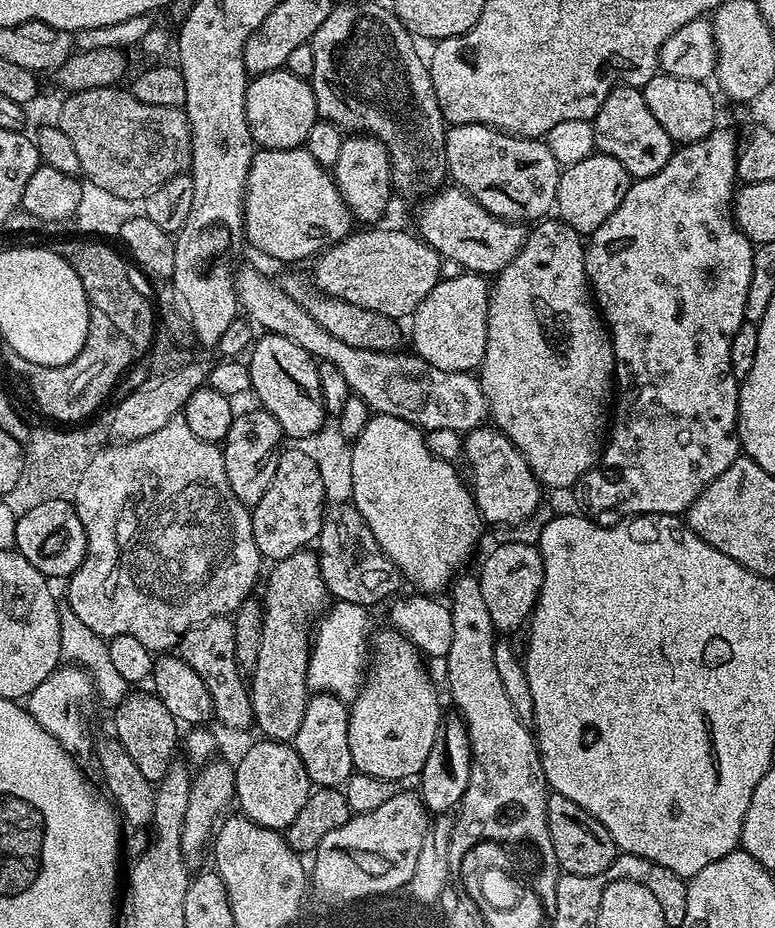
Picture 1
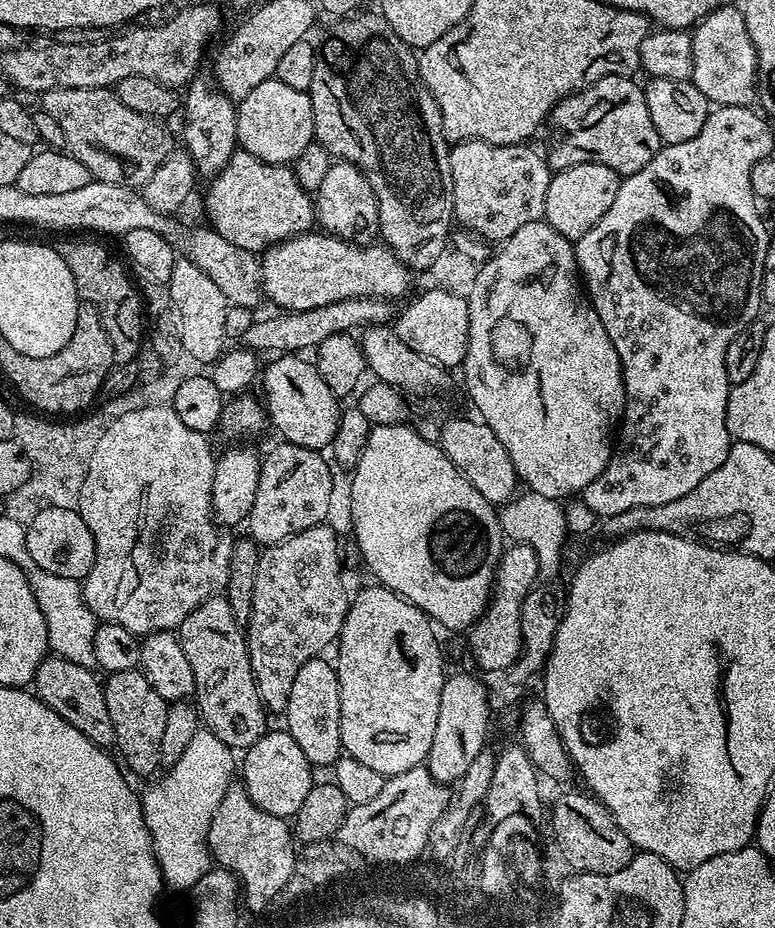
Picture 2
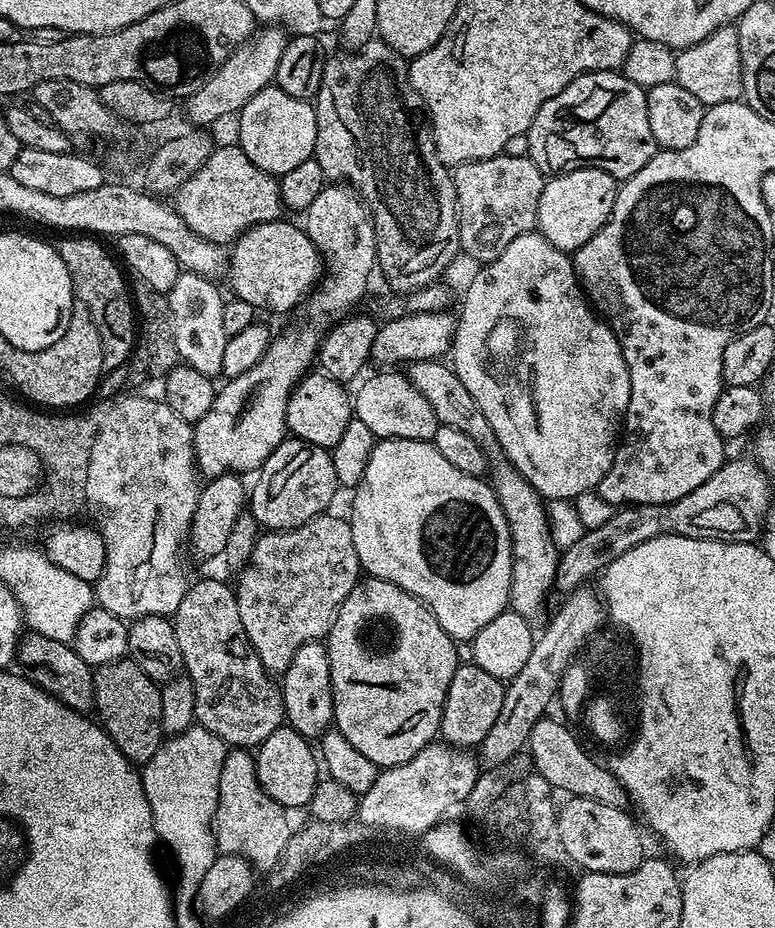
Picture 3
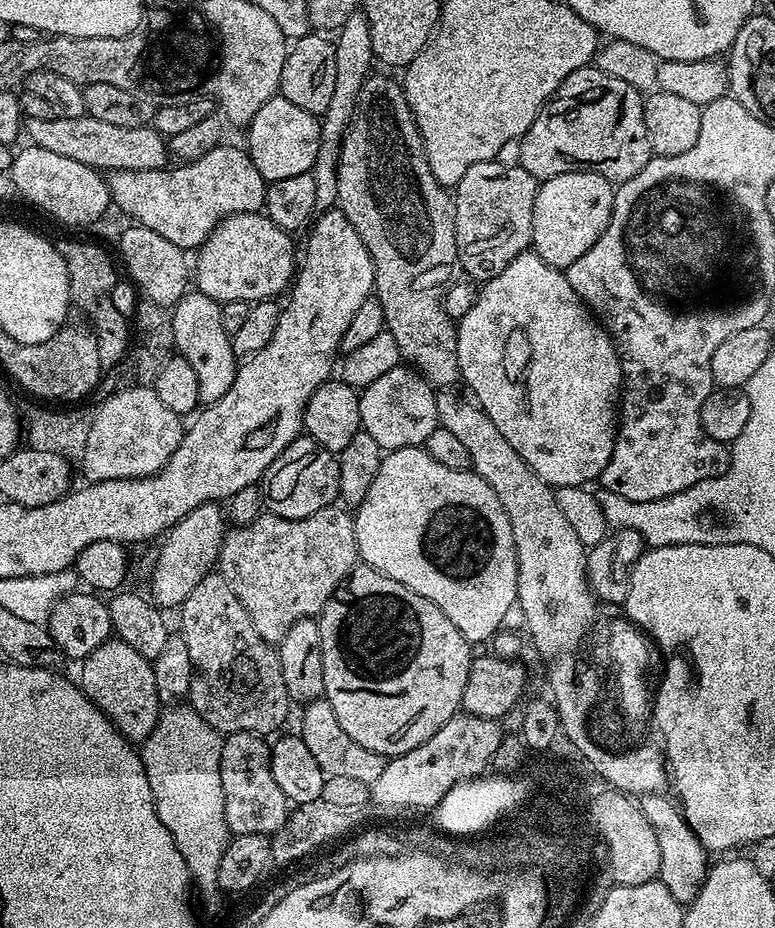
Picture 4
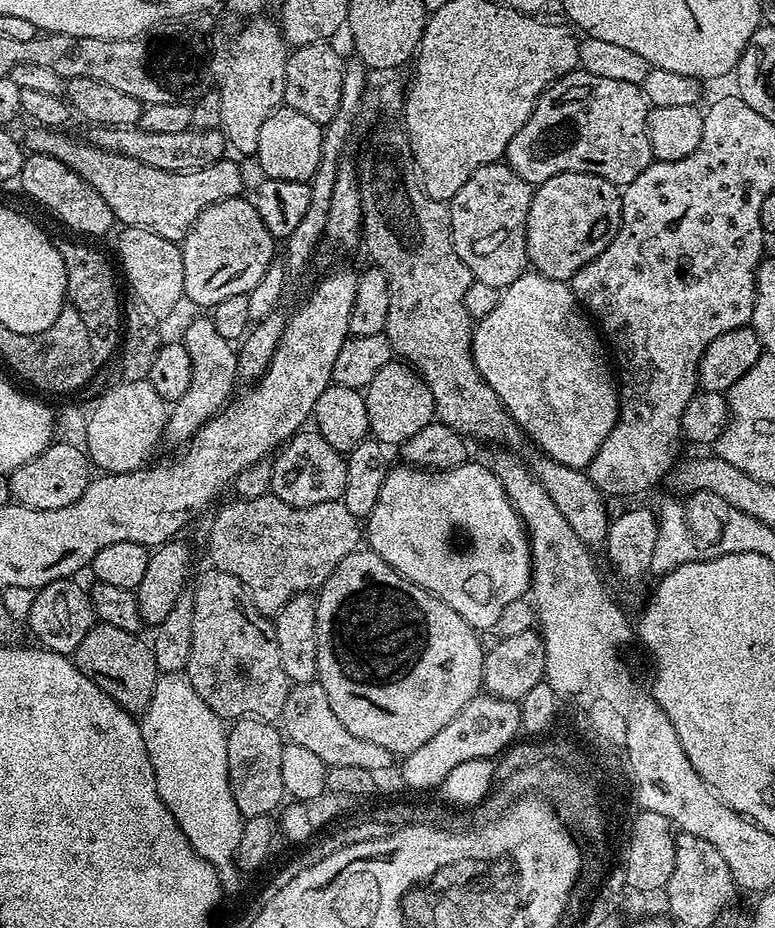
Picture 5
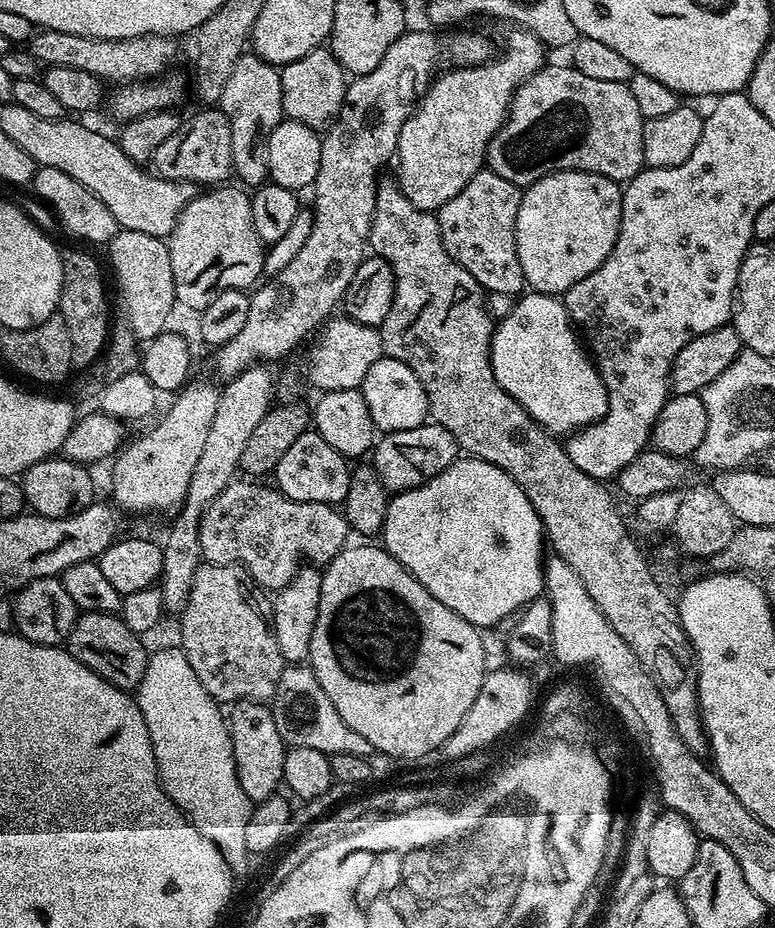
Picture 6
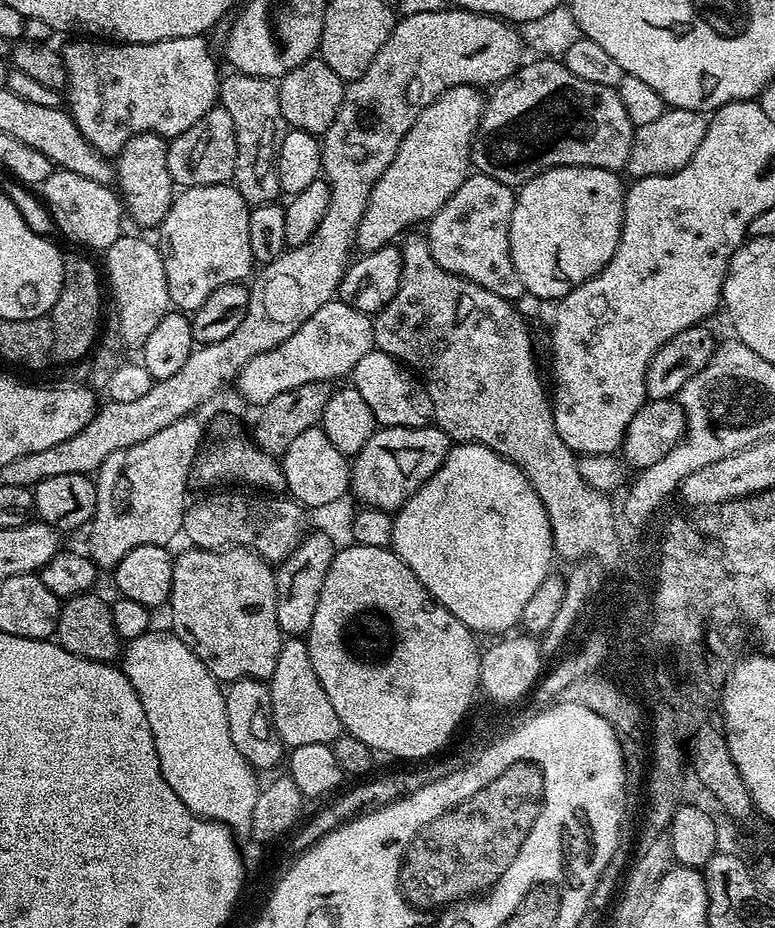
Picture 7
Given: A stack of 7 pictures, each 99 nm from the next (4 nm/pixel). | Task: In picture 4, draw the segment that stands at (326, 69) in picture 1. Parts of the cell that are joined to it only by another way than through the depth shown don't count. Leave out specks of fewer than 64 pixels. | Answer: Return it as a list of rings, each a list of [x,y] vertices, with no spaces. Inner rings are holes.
[[[373,74],[368,77],[368,80],[362,86],[360,99],[356,105],[356,112],[353,114],[352,120],[348,124],[348,129],[345,131],[344,140],[341,142],[340,157],[337,164],[337,178],[338,207],[341,212],[346,214],[350,226],[354,226],[358,230],[358,234],[362,238],[366,250],[370,250],[370,258],[374,262],[374,274],[376,275],[374,296],[375,299],[380,301],[380,305],[382,306],[385,329],[390,334],[394,334],[394,342],[398,342],[401,357],[405,361],[411,362],[415,370],[429,384],[433,386],[455,385],[452,383],[457,383],[460,380],[460,367],[458,366],[458,354],[456,353],[456,324],[444,309],[444,294],[452,284],[457,282],[458,275],[456,275],[456,272],[459,273],[461,271],[460,255],[458,254],[458,246],[456,245],[456,201],[453,193],[449,189],[444,188],[438,182],[438,178],[434,178],[434,174],[430,170],[424,143],[416,125],[416,115],[412,112],[407,98],[404,97],[404,90],[399,79],[391,80],[388,76]]]

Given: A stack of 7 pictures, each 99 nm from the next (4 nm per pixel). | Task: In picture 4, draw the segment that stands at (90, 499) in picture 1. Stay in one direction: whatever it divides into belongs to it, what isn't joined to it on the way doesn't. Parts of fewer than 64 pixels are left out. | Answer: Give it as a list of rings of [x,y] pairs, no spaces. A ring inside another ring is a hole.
[[[127,386],[121,392],[116,392],[100,409],[95,409],[90,434],[86,438],[86,446],[82,463],[84,463],[84,480],[95,482],[97,480],[133,480],[143,476],[153,476],[161,472],[170,462],[174,450],[184,437],[185,425],[174,410],[169,410],[158,398],[155,387],[152,386]]]

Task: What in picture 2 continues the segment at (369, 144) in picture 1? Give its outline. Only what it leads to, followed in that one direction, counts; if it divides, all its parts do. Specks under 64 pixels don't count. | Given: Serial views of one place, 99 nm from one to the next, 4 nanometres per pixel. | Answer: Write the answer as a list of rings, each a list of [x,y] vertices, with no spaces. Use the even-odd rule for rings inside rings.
[[[334,162],[322,181],[322,186],[314,194],[314,203],[316,224],[327,235],[361,246],[373,243],[379,237],[380,214],[376,191],[356,165]]]

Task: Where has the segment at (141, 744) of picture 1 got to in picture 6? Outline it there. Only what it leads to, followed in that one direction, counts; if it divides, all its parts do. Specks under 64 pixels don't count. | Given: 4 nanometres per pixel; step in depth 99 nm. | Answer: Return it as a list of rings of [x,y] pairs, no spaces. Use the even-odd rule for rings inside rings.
[[[80,612],[68,635],[66,651],[116,688],[135,690],[142,682],[142,674],[146,674],[150,655],[149,649],[144,649],[140,640],[143,639],[132,632],[119,615],[111,612]]]

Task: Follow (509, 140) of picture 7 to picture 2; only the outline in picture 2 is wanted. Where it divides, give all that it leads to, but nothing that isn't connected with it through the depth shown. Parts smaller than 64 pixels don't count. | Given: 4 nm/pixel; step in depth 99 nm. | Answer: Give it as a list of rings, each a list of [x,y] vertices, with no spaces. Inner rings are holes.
[[[604,76],[598,82],[588,84],[587,86],[581,87],[579,90],[573,92],[572,95],[560,101],[560,103],[557,104],[555,108],[553,108],[552,115],[550,117],[550,125],[552,124],[553,130],[556,131],[556,141],[553,142],[552,149],[550,149],[549,152],[546,152],[546,159],[553,169],[559,170],[561,168],[569,168],[570,166],[578,166],[579,164],[605,164],[606,166],[610,166],[610,170],[614,170],[615,172],[620,173],[621,177],[633,176],[635,172],[642,170],[642,166],[646,166],[646,162],[650,162],[650,158],[654,158],[654,154],[658,154],[660,152],[662,147],[660,142],[660,135],[658,134],[658,130],[654,130],[654,122],[650,122],[650,110],[646,110],[646,98],[644,97],[644,89],[639,83],[636,85],[634,81],[635,79],[626,76]]]

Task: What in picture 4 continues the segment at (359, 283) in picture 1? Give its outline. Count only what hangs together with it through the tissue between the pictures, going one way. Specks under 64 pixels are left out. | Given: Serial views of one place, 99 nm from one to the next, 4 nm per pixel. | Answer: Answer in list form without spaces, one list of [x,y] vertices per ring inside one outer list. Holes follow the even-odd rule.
[[[263,211],[227,216],[195,253],[195,287],[219,302],[255,302],[279,297],[279,292],[291,285],[298,271],[298,248],[292,245],[292,240]]]

